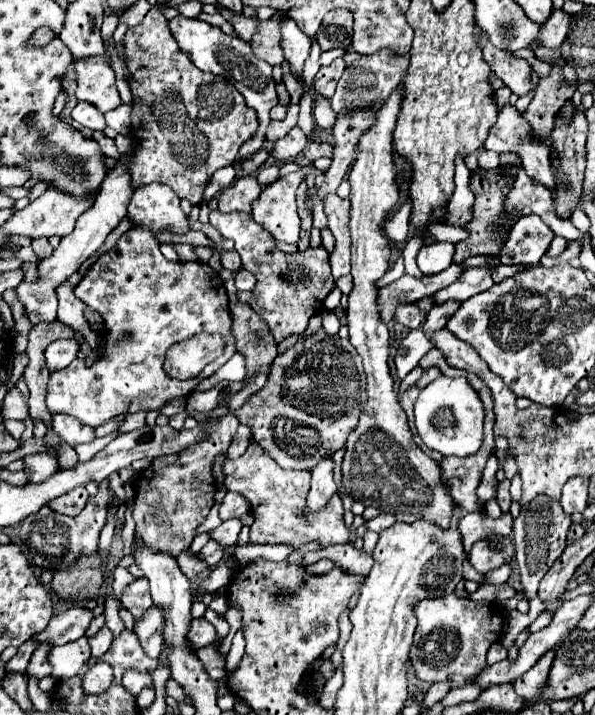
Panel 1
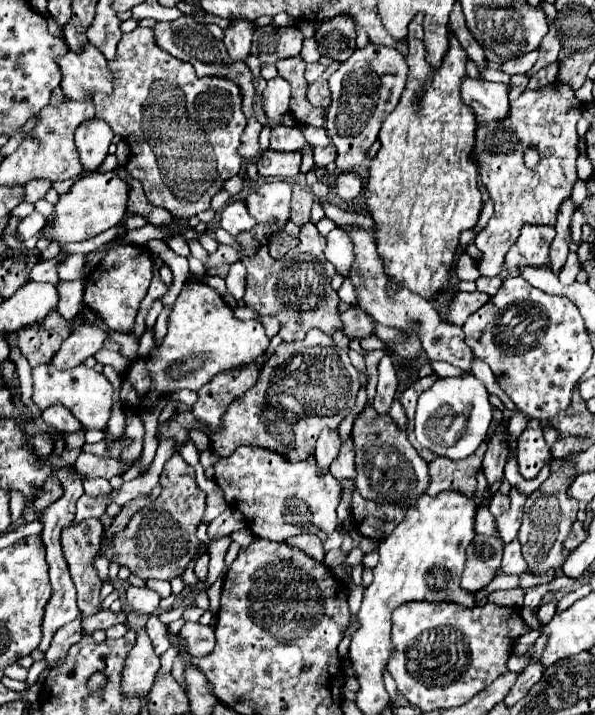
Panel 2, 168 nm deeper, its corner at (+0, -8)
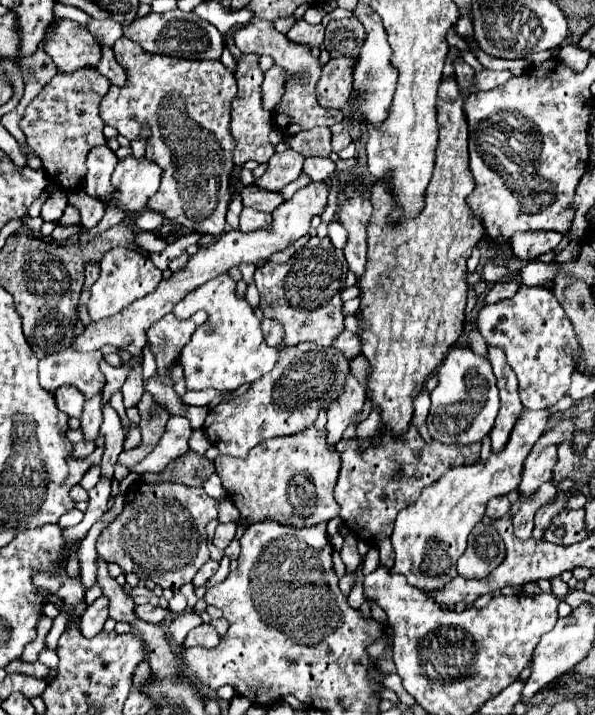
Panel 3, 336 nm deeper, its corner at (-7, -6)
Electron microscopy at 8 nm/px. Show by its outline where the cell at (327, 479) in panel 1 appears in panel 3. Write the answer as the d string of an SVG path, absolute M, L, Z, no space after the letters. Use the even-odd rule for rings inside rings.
M348 375L346 385L344 385L344 393L336 401L332 401L332 405L328 409L328 423L326 423L328 445L334 447L342 439L344 429L362 411L364 401L366 401L366 389L354 379L354 375Z

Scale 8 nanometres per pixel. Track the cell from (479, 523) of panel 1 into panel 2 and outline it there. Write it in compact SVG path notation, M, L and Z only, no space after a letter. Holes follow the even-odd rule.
M511 487L511 507L497 517L497 529L501 533L501 539L503 543L511 543L515 537L517 537L517 529L521 527L521 517L523 517L523 507L525 507L525 501L529 499L529 495L523 495L519 493L515 487Z

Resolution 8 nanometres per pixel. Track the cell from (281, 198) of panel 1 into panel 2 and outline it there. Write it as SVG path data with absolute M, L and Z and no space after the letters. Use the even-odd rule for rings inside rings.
M273 181L261 185L255 193L251 193L245 199L247 211L251 217L257 219L257 223L273 223L277 219L277 225L283 229L289 221L289 205L291 205L291 185L283 181Z

